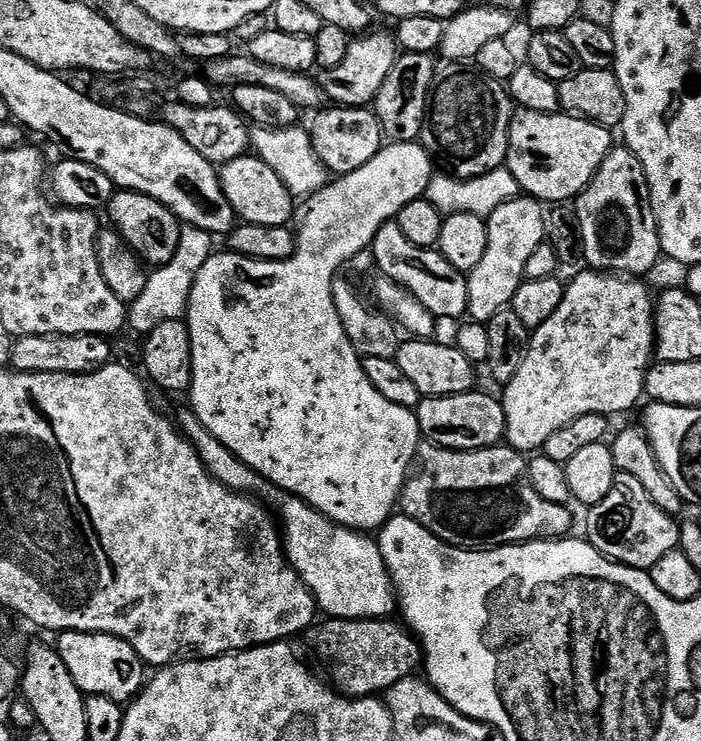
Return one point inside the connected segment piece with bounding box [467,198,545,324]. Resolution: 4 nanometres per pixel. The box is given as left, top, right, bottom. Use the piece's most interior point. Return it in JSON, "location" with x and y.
{"location":[515,229]}

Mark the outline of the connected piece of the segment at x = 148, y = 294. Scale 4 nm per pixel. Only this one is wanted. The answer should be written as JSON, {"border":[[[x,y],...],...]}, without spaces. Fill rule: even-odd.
{"border":[[[184,224],[180,229],[178,250],[174,250],[174,258],[170,262],[153,267],[147,273],[146,288],[139,295],[138,300],[127,305],[128,318],[126,321],[129,329],[133,328],[140,338],[149,336],[154,326],[162,326],[162,322],[171,320],[184,320],[188,315],[188,299],[192,289],[192,277],[202,270],[204,261],[213,255],[214,237],[210,232]]]}

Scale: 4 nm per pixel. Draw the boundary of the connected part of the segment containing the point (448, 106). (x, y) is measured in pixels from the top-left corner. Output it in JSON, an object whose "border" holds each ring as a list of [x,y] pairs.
{"border":[[[464,62],[445,63],[437,67],[432,79],[428,113],[424,115],[419,143],[423,144],[439,167],[440,164],[444,167],[441,169],[447,175],[456,176],[459,180],[469,180],[482,174],[490,174],[490,170],[505,167],[508,159],[508,131],[513,111],[512,98],[501,81]]]}

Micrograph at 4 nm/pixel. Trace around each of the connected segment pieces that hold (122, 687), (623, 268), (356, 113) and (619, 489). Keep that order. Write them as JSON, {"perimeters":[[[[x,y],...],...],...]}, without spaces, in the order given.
{"perimeters":[[[[62,632],[55,637],[54,651],[62,658],[74,686],[85,697],[110,698],[115,704],[124,706],[139,696],[146,683],[146,665],[126,641],[117,636],[101,632]]],[[[626,146],[613,147],[594,174],[594,178],[584,187],[574,201],[574,215],[578,233],[578,248],[584,252],[584,260],[589,269],[609,274],[623,274],[628,278],[644,278],[647,272],[662,260],[660,235],[656,229],[656,219],[652,209],[652,195],[648,189],[648,179],[642,170],[642,162]]],[[[324,106],[313,116],[316,117],[310,123],[312,149],[329,173],[336,176],[345,176],[358,170],[358,166],[366,166],[385,143],[384,131],[371,107]]],[[[617,472],[610,494],[606,494],[602,502],[591,505],[587,512],[583,535],[607,560],[650,570],[658,561],[666,558],[666,554],[679,549],[680,524],[677,517],[660,509],[654,503],[654,498],[646,494],[642,482],[638,482],[638,478],[630,478],[630,474]]]]}

